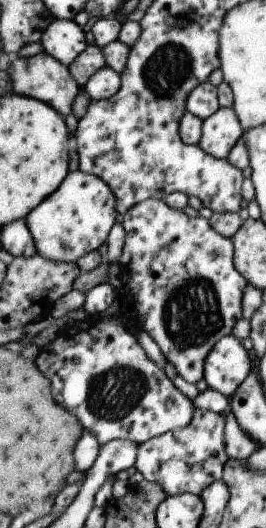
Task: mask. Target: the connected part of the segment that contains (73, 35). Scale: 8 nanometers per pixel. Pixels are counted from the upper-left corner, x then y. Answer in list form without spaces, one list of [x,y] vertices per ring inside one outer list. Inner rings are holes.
[[[56,19],[43,31],[40,38],[43,51],[68,67],[85,50],[84,32],[69,19]]]

